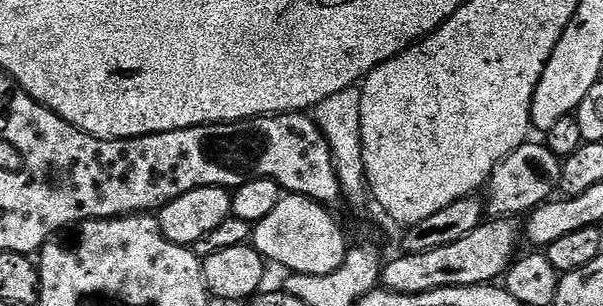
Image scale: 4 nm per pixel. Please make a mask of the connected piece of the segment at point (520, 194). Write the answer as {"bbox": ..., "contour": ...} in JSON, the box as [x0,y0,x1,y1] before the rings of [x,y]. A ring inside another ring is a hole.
{"bbox":[486,142,561,218],"contour":[[[529,142],[518,146],[498,166],[494,166],[486,185],[486,212],[492,218],[520,218],[533,208],[547,204],[557,195],[560,186],[561,157],[548,149],[547,143]],[[524,212],[524,213],[523,213]]]}

